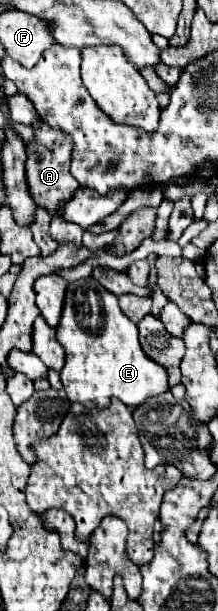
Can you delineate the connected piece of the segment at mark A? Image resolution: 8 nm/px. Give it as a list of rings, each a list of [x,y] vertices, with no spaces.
[[[38,120],[34,124],[34,140],[26,146],[26,180],[30,194],[38,206],[46,206],[52,214],[58,208],[60,200],[72,198],[72,194],[78,190],[76,178],[70,174],[70,162],[72,162],[72,140],[60,134],[60,130],[50,128],[46,122]]]

